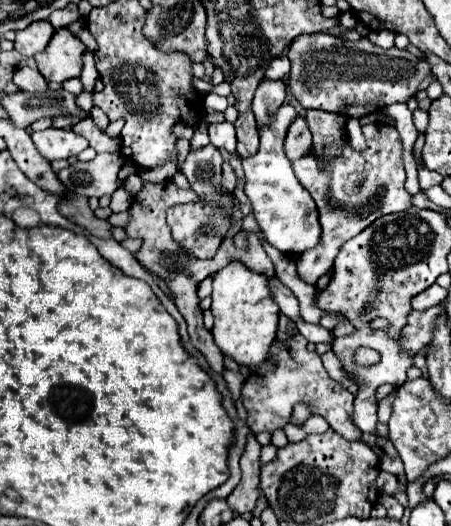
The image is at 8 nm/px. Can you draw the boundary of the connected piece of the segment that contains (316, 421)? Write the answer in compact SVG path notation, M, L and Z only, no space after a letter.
M313 414L301 428L299 428L299 426L293 426L293 424L287 424L287 426L285 426L285 430L297 430L297 434L287 434L289 442L299 442L299 440L303 440L307 434L321 434L321 432L325 432L327 428L329 428L327 420L325 420L323 416L319 416L319 414Z

